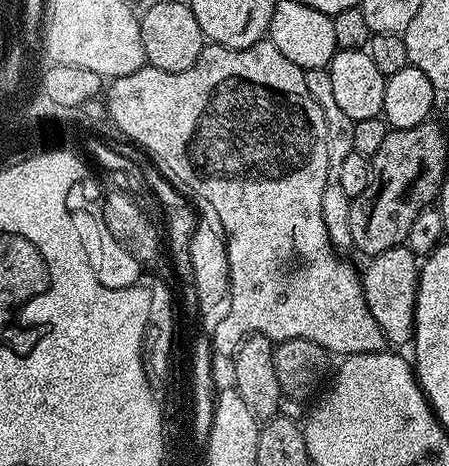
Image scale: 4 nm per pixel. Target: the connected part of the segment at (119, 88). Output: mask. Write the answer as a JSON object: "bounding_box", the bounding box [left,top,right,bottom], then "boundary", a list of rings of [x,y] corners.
{"bounding_box":[106,39,386,359],"boundary":[[[267,39],[254,43],[250,47],[245,49],[231,49],[230,47],[222,47],[221,45],[213,45],[211,43],[205,44],[204,50],[198,55],[198,59],[190,67],[186,67],[186,71],[178,71],[177,73],[167,73],[161,69],[154,69],[151,67],[145,67],[134,71],[130,75],[122,75],[115,78],[111,82],[112,85],[107,86],[106,89],[106,104],[108,107],[108,121],[111,124],[116,124],[126,136],[132,140],[139,148],[143,149],[148,154],[150,160],[152,160],[155,172],[159,176],[173,179],[179,186],[191,187],[196,189],[201,196],[208,198],[208,201],[212,201],[216,209],[219,209],[221,217],[224,219],[224,226],[228,227],[225,233],[232,237],[231,243],[228,246],[228,261],[229,261],[229,285],[228,285],[228,297],[226,302],[226,308],[223,310],[222,316],[215,322],[216,330],[210,333],[212,342],[212,352],[215,356],[221,356],[225,359],[235,358],[236,351],[240,347],[241,341],[245,337],[252,336],[253,333],[260,333],[264,337],[269,337],[273,343],[279,343],[286,340],[309,340],[310,343],[316,343],[321,345],[322,348],[327,349],[332,355],[351,355],[353,353],[383,353],[386,349],[386,342],[384,339],[384,332],[382,327],[378,327],[378,323],[374,323],[374,315],[370,315],[370,307],[366,307],[366,295],[364,294],[364,287],[362,284],[361,274],[358,269],[355,269],[348,261],[343,261],[341,254],[338,252],[335,245],[332,244],[330,235],[326,231],[326,223],[324,222],[324,216],[322,215],[322,191],[326,191],[326,171],[328,170],[328,144],[326,143],[326,119],[322,115],[322,111],[318,107],[318,103],[310,95],[310,91],[306,87],[306,79],[304,78],[305,70],[300,69],[294,63],[290,63],[290,59],[286,59],[286,55],[282,55],[282,51],[278,51],[278,47],[274,47],[274,43]]]}

